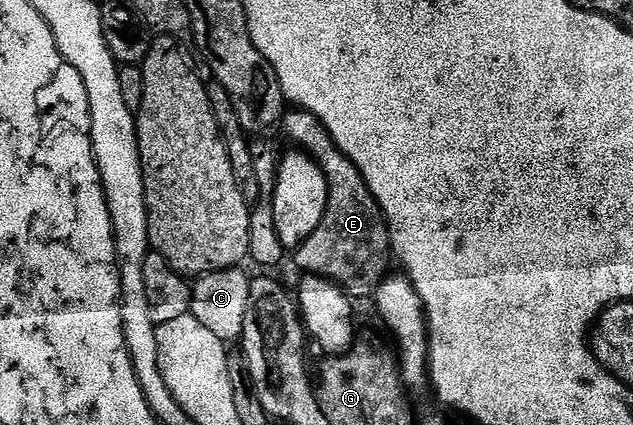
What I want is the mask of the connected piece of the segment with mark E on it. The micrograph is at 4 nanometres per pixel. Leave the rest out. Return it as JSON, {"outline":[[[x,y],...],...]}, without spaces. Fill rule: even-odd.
{"outline":[[[301,109],[287,110],[280,131],[295,143],[295,148],[308,152],[327,179],[326,212],[316,231],[294,251],[297,267],[305,274],[318,275],[336,283],[353,300],[366,299],[369,295],[371,298],[387,278],[389,271],[386,270],[392,264],[390,230],[386,228],[386,218],[376,197],[372,197],[360,169],[352,165],[315,115]]]}

